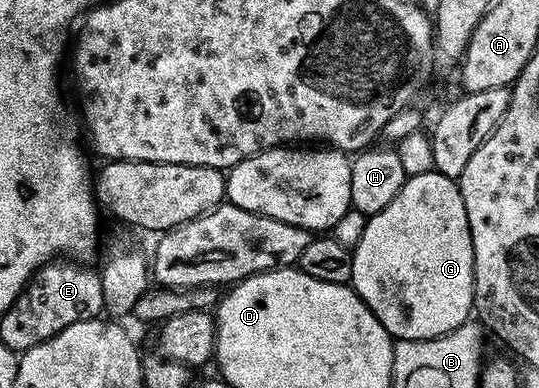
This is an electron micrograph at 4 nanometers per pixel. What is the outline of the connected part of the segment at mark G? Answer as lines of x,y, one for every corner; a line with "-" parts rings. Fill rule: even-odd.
434,171
419,174
416,177
408,177
401,187
401,191
377,215
367,218
367,226
361,235
361,239
355,245
351,258
353,259
353,275
350,286
361,300
370,307
373,315
386,327
392,338
400,341
420,341
421,339
433,339
461,327
469,320
473,313
475,303
475,256
473,255
473,239
469,231
469,215
465,211
465,199
461,199
459,182
454,177
446,177

